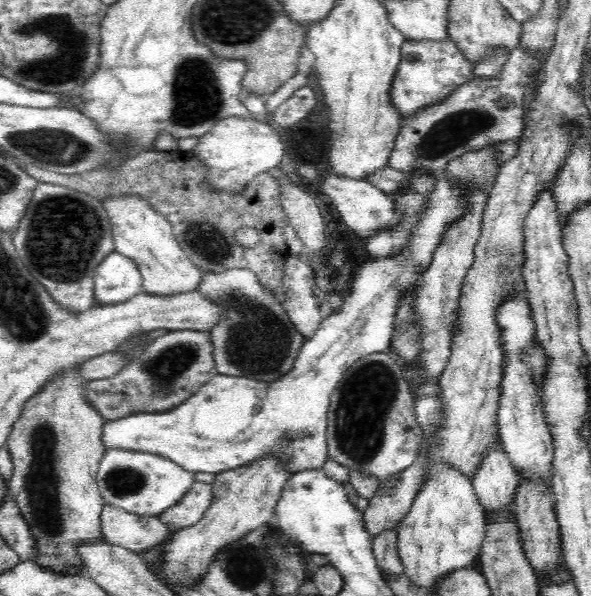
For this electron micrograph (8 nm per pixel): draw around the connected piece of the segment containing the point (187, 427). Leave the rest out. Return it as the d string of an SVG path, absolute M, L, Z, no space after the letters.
M439 176L429 194L427 206L418 214L418 223L408 236L408 245L390 257L377 259L362 258L359 270L354 275L351 294L344 298L341 310L321 320L316 334L307 341L298 352L293 368L274 381L253 380L244 376L227 376L217 373L207 384L203 384L193 396L189 396L179 406L165 412L147 412L129 414L119 420L104 420L102 437L105 450L123 448L132 451L151 452L175 461L175 464L191 472L211 472L217 474L247 466L261 456L282 456L286 460L289 474L301 470L323 468L329 456L327 446L327 412L333 390L340 383L344 372L352 367L356 360L368 354L387 352L394 336L395 316L401 306L401 298L411 290L431 260L433 252L445 236L447 228L455 224L468 207L468 192L451 179Z

